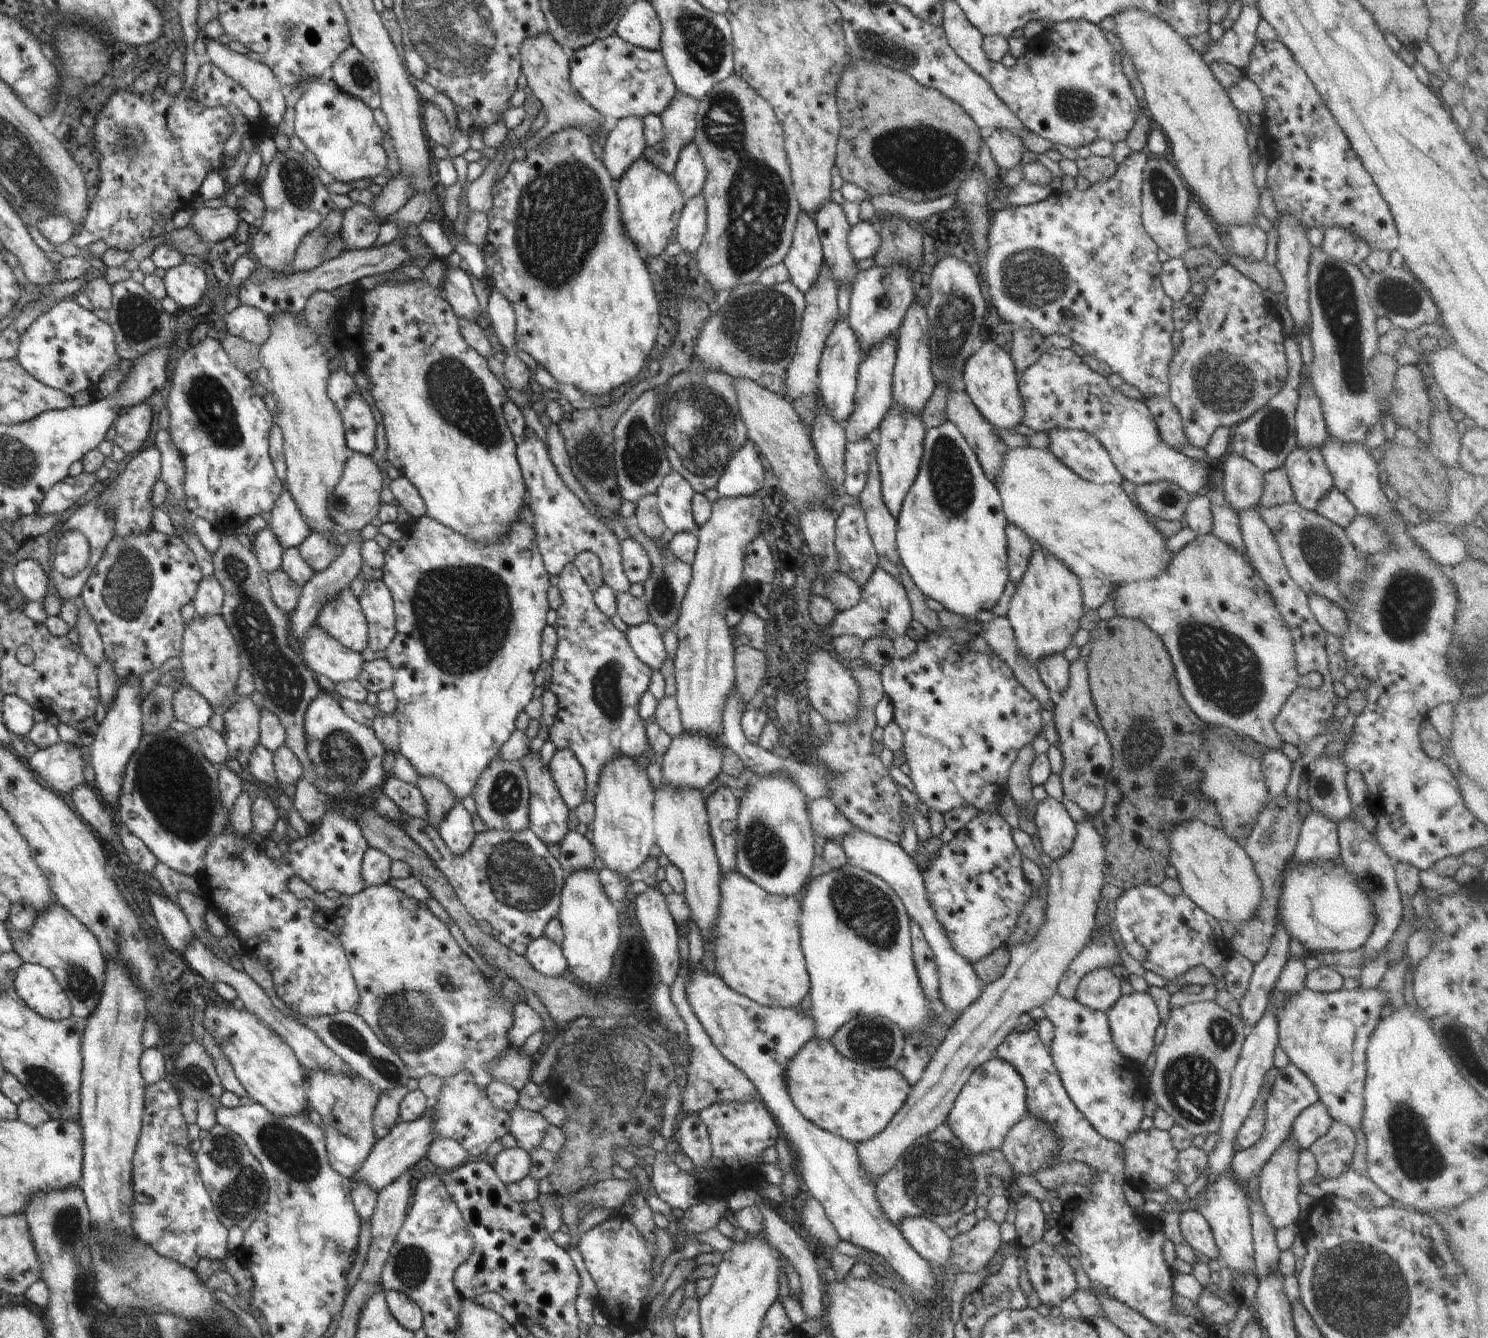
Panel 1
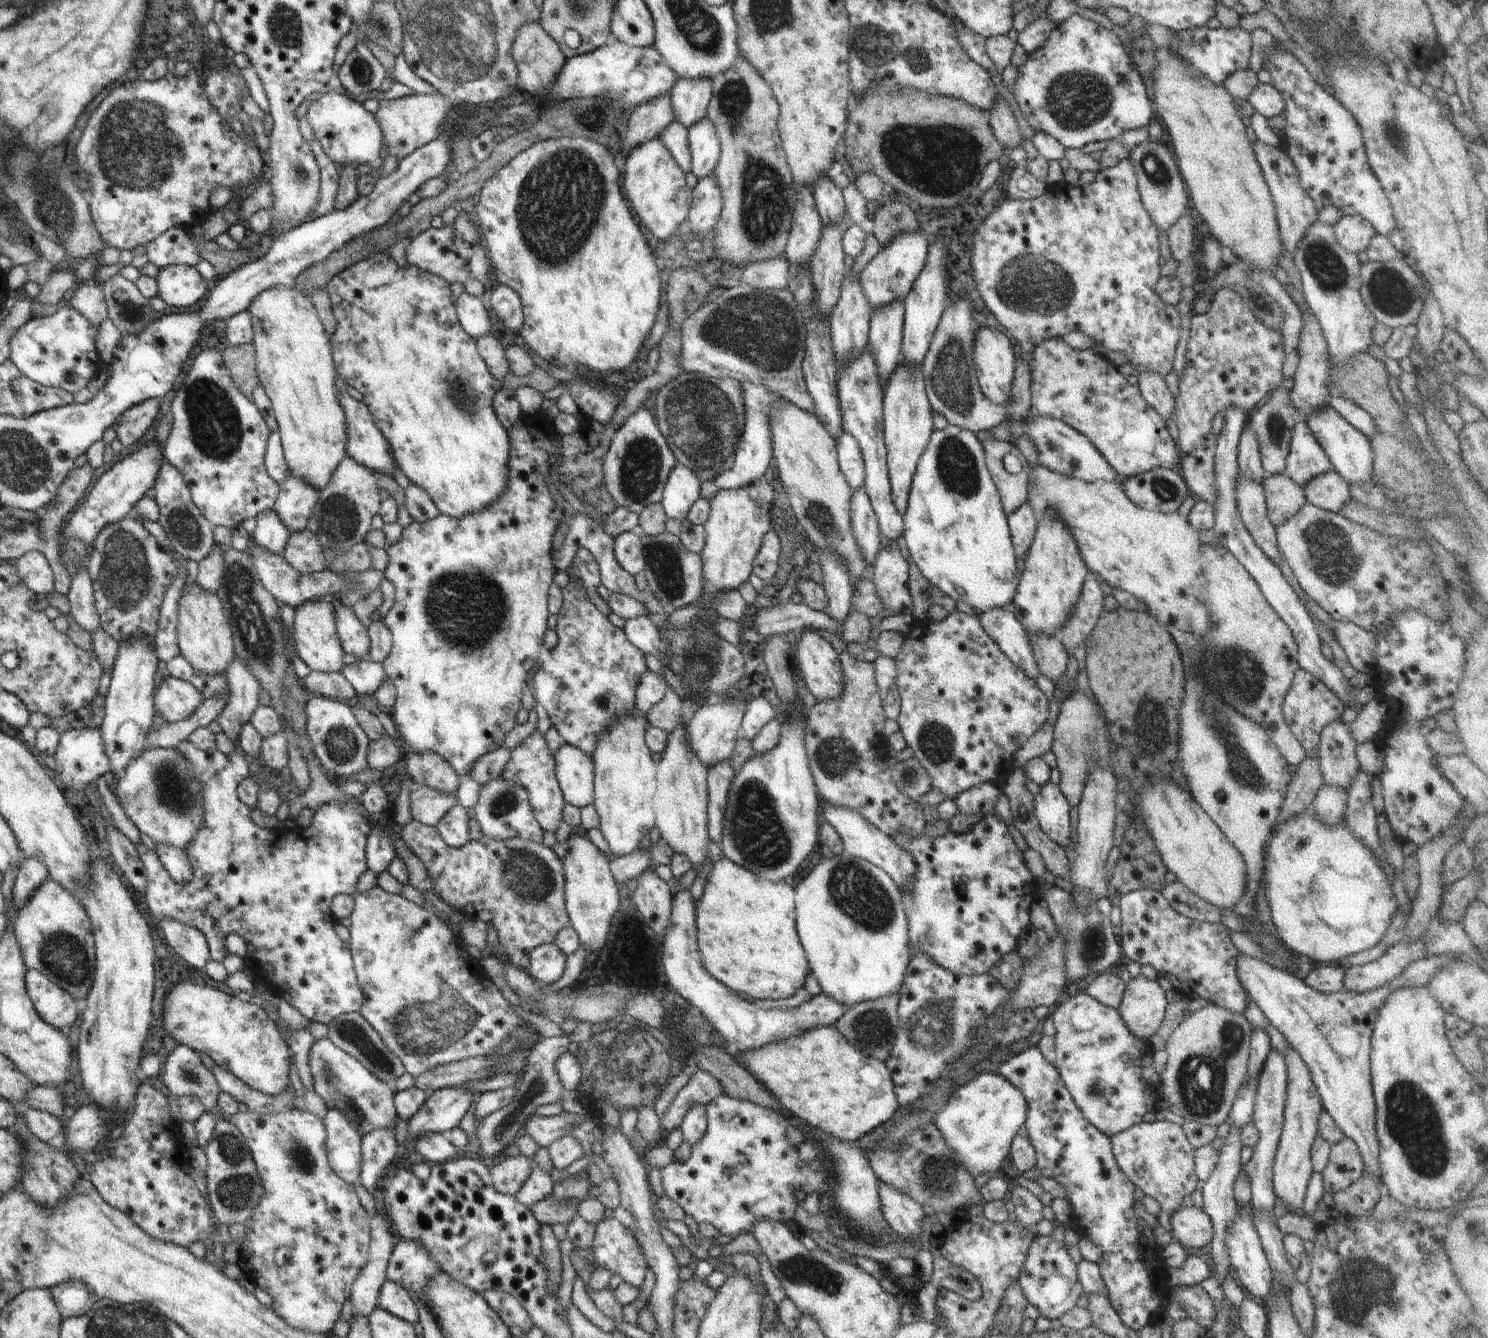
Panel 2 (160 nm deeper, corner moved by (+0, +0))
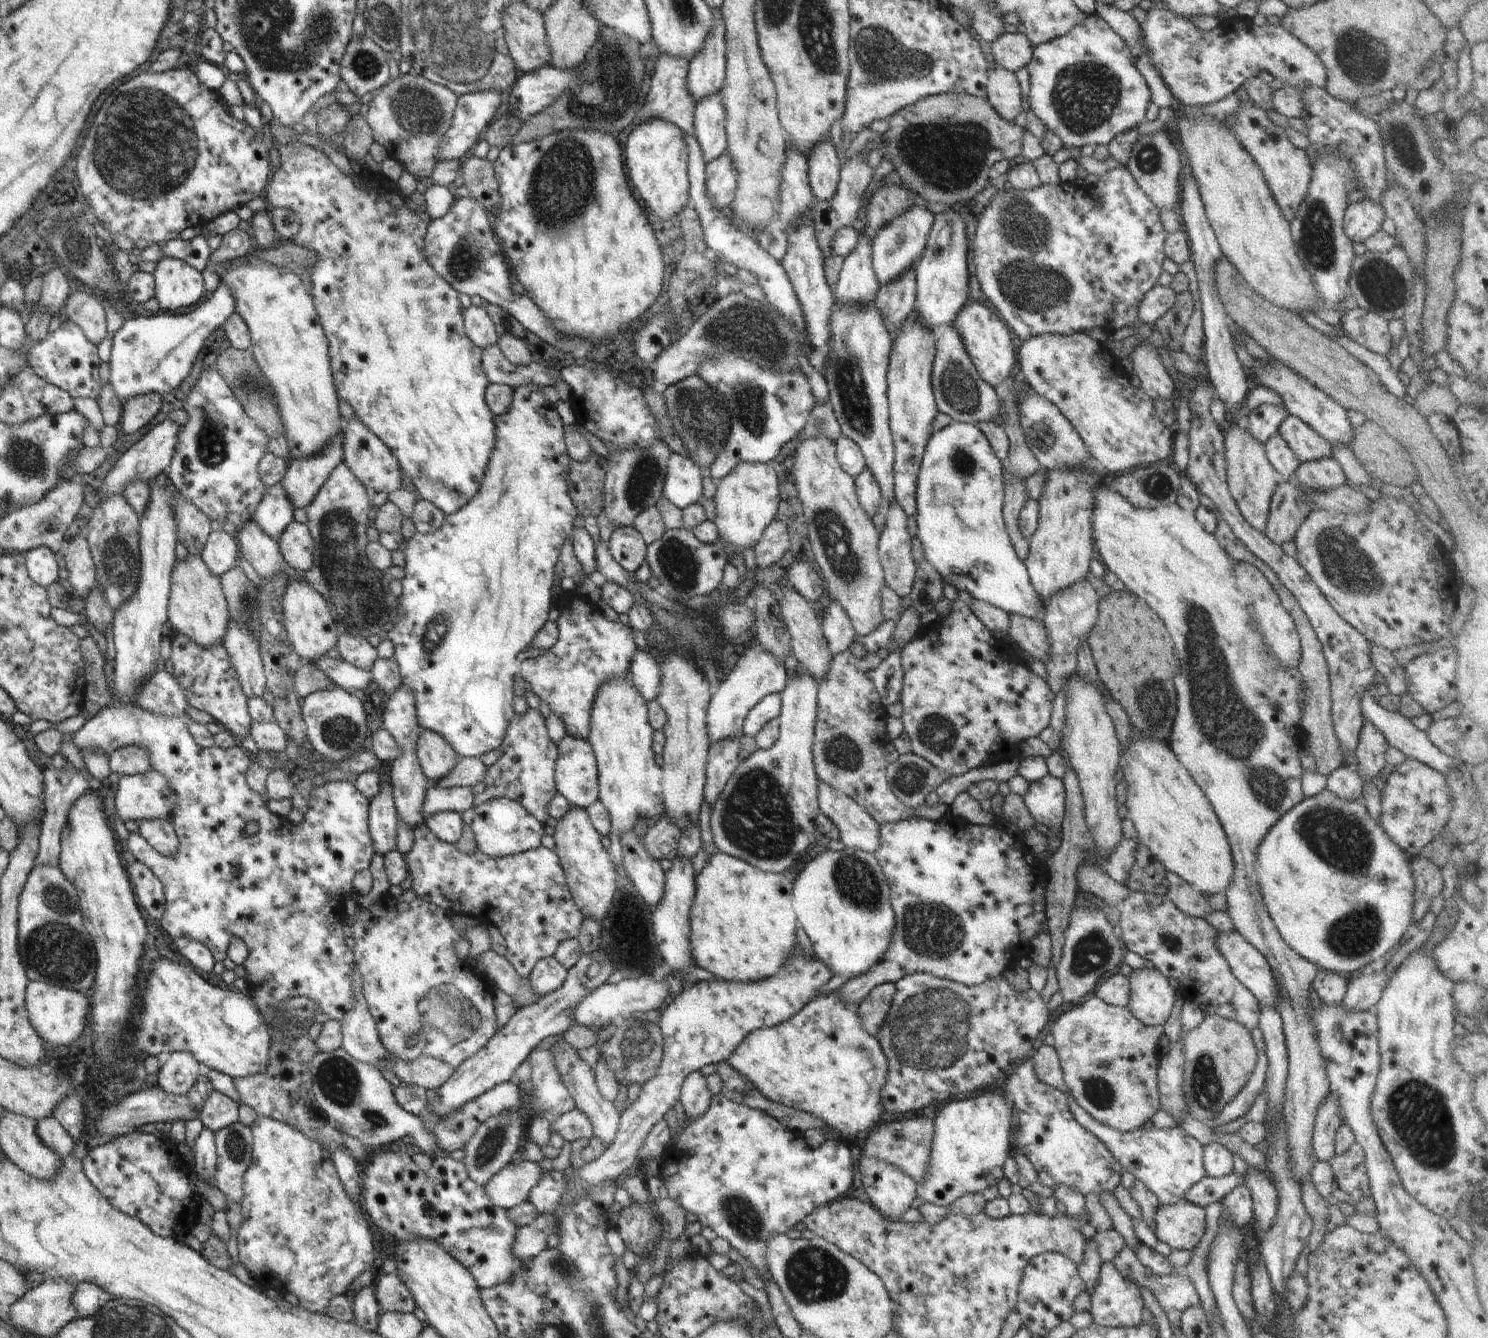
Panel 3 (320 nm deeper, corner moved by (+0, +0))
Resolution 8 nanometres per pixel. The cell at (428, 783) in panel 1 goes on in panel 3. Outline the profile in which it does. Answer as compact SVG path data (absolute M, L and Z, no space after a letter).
M424 728L417 740L417 755L424 776L432 782L444 778L459 759L442 735Z

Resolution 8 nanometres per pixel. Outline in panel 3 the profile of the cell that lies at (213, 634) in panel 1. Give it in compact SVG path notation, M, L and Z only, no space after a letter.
M189 553L186 560L176 560L171 582L168 620L173 630L184 633L188 639L203 647L209 647L216 641L222 643L230 618L219 576L208 570L200 556L192 556Z

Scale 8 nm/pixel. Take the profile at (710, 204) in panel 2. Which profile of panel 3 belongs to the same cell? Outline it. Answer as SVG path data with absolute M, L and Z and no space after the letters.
M728 152L707 162L707 193L710 200L722 210L729 210L737 189L737 170Z

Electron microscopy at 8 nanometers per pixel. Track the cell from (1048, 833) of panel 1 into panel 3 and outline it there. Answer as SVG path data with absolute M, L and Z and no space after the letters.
M1048 773L1044 778L1030 783L1022 798L1035 822L1050 830L1060 828L1066 810L1062 779Z

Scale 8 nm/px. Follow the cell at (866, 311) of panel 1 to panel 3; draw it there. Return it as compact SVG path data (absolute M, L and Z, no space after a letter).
M913 203L904 214L893 218L872 233L871 240L873 269L880 284L892 282L914 266L925 249L933 220L932 212L926 207Z

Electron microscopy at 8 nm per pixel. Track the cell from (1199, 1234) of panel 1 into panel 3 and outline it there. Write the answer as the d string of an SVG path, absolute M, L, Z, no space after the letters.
M1180 1199L1174 1204L1160 1205L1154 1224L1153 1232L1158 1241L1176 1250L1192 1251L1204 1234L1206 1213L1203 1207Z

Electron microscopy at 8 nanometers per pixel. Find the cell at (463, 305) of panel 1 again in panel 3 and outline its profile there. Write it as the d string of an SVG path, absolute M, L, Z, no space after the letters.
M471 305L463 308L462 318L466 336L472 340L472 344L476 344L481 349L497 344L499 335L496 333L494 323L486 313L486 309Z

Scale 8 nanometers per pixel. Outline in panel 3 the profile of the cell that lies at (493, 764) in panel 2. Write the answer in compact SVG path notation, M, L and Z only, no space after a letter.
M460 757L452 770L433 783L434 787L473 787L478 784L487 771L487 766L479 760L479 757Z

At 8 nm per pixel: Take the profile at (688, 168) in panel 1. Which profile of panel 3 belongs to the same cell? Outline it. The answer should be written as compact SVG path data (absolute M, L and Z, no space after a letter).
M720 91L701 98L695 106L695 134L706 162L727 152L726 111Z

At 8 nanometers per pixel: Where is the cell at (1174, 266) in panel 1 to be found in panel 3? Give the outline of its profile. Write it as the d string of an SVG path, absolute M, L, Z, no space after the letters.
M1156 285L1149 290L1139 304L1138 316L1142 327L1150 327L1162 318L1176 304L1176 297L1177 294L1170 286Z

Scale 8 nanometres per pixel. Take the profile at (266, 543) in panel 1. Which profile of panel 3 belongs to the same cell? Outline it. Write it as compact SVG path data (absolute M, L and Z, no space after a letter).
M282 484L269 486L251 518L266 536L278 538L293 521L293 510Z

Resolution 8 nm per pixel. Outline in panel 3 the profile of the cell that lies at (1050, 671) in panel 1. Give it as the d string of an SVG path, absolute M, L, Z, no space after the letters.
M1010 613L1009 638L1032 658L1048 662L1049 637L1045 624L1016 613Z

